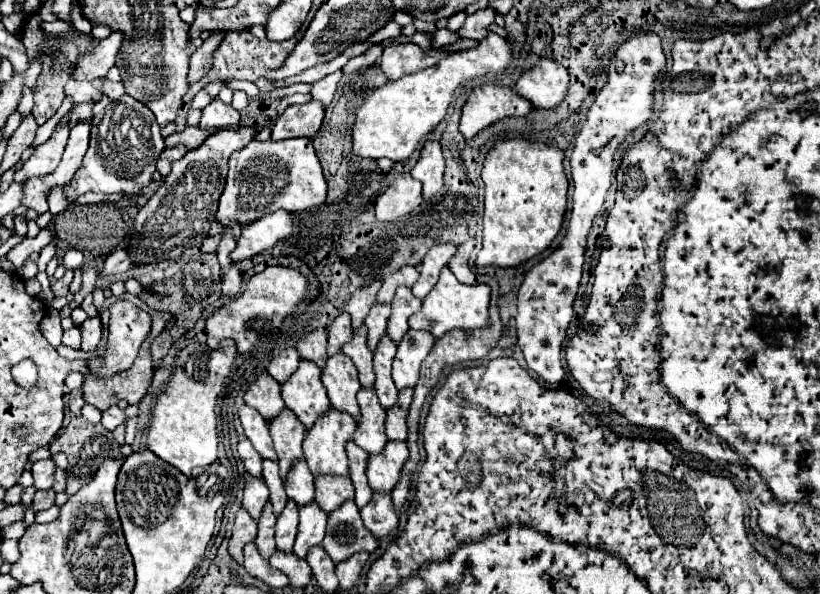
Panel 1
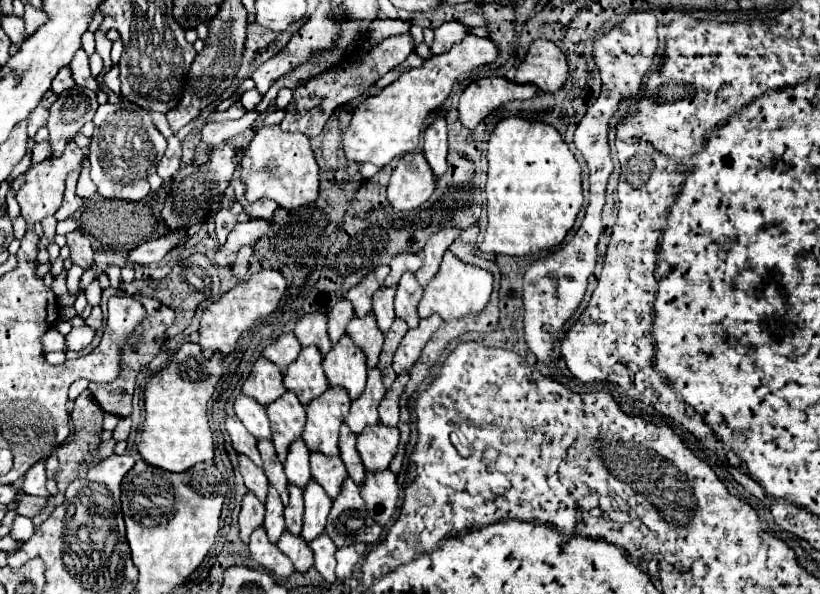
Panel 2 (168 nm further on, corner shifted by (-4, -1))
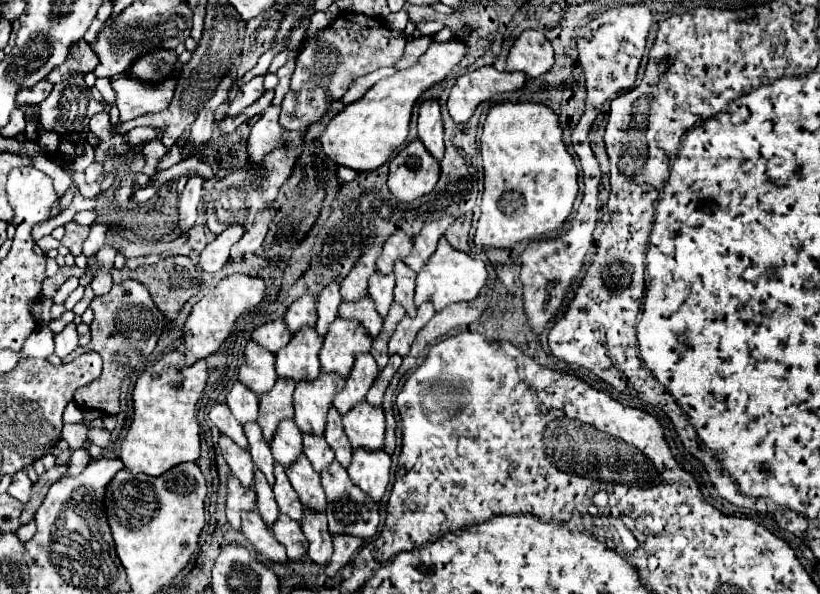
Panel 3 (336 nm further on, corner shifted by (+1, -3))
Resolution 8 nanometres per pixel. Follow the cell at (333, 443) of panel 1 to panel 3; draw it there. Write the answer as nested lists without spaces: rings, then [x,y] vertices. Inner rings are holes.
[[[321,371],[317,379],[313,381],[297,381],[295,393],[293,393],[293,407],[295,407],[295,423],[299,425],[299,429],[303,433],[315,433],[315,435],[323,435],[323,425],[327,419],[327,409],[335,397],[335,393],[339,393],[339,389],[343,389],[345,379],[339,373],[325,373]]]

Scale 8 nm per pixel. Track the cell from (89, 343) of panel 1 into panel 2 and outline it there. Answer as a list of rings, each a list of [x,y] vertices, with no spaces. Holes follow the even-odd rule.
[[[84,325],[84,327],[74,327],[74,329],[66,335],[66,345],[68,345],[68,349],[72,349],[72,351],[82,351],[82,349],[86,349],[86,347],[92,343],[94,335],[96,335],[96,331],[94,331],[92,327],[88,327],[88,325]]]

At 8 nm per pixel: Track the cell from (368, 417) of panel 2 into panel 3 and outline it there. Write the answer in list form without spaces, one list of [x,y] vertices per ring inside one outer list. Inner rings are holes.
[[[371,353],[355,355],[355,363],[351,367],[351,373],[347,375],[347,383],[345,383],[343,391],[339,391],[333,397],[333,405],[337,407],[337,411],[341,415],[349,413],[349,409],[351,409],[351,405],[355,405],[355,401],[365,399],[367,389],[371,389],[377,371],[379,369],[377,369],[377,363],[371,357]]]

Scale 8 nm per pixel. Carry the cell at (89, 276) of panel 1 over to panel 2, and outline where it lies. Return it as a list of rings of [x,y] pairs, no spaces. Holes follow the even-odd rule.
[[[72,231],[66,235],[68,247],[70,247],[70,259],[74,265],[80,265],[82,269],[94,267],[94,251],[90,239],[82,231]]]

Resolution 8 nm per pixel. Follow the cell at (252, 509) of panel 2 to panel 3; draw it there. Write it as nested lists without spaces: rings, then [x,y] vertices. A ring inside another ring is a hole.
[[[231,473],[227,477],[227,519],[233,529],[241,529],[241,513],[255,509],[255,489],[243,487]]]

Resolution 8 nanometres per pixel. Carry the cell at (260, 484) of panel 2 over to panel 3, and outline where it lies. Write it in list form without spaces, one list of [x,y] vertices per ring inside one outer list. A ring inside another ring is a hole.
[[[227,435],[219,437],[219,447],[221,453],[227,461],[227,465],[231,467],[231,473],[245,485],[251,487],[253,483],[253,459],[249,455],[249,451],[241,449],[235,441],[231,441]]]

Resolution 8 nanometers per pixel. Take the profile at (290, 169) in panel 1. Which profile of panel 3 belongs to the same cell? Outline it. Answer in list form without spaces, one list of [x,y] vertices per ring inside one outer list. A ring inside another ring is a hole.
[[[269,105],[267,111],[261,115],[261,119],[253,125],[251,137],[247,143],[249,149],[249,161],[253,165],[259,165],[259,161],[275,147],[279,145],[279,137],[283,133],[283,127],[279,125],[279,113],[281,107]]]

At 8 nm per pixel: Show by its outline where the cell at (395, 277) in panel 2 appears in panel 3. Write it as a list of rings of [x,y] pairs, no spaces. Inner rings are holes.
[[[403,231],[391,233],[389,239],[383,245],[383,251],[381,251],[379,259],[377,259],[377,269],[383,271],[383,273],[391,273],[393,263],[397,259],[407,257],[407,251],[411,251],[411,245],[413,245],[413,241],[411,241],[411,237],[407,233],[403,233]]]

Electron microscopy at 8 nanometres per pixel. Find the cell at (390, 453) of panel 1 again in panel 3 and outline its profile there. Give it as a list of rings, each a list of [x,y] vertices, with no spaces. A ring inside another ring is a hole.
[[[359,401],[347,415],[343,415],[343,427],[353,447],[383,449],[385,415],[381,407]]]

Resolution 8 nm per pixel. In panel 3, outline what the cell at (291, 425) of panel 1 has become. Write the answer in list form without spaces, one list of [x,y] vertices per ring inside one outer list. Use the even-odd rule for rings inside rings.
[[[279,377],[271,391],[259,397],[259,419],[257,423],[263,429],[263,437],[267,443],[273,439],[275,429],[281,419],[293,417],[293,389],[295,381],[287,377]]]

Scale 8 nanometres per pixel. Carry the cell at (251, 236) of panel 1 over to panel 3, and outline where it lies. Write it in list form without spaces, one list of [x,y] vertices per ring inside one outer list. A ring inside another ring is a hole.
[[[231,225],[227,227],[221,235],[217,235],[199,255],[199,267],[205,273],[215,273],[219,271],[227,261],[229,261],[229,249],[233,243],[237,243],[243,235],[243,227],[241,225]]]

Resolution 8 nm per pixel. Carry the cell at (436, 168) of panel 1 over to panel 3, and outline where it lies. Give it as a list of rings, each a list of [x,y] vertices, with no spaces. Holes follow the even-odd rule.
[[[427,99],[421,103],[419,109],[419,139],[427,147],[427,151],[443,159],[445,147],[443,147],[443,121],[441,121],[441,111],[439,111],[439,101],[437,99]]]

